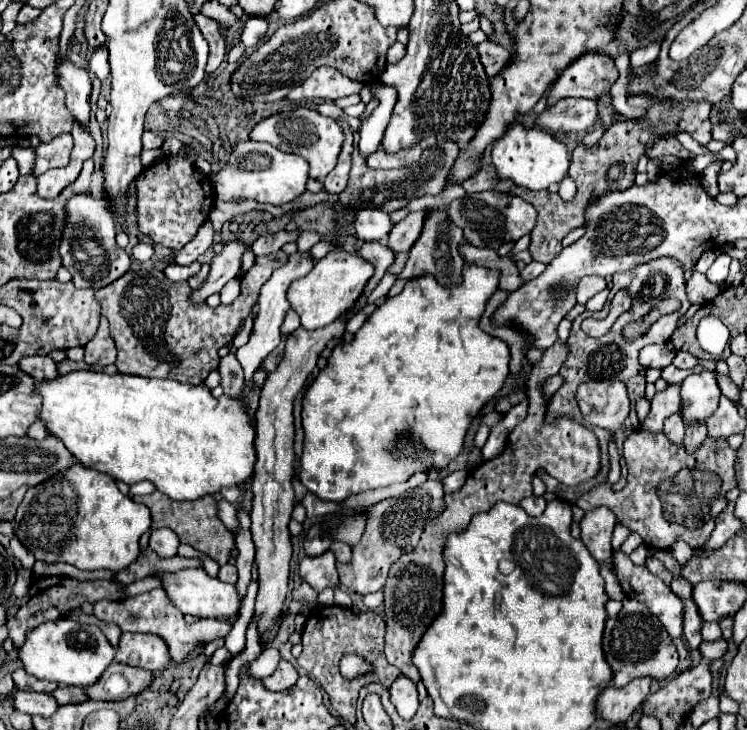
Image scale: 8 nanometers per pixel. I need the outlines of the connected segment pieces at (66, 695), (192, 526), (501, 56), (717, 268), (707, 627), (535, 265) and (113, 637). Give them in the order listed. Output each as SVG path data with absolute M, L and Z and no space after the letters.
M59 686L51 694L57 700L57 704L79 704L87 700L83 688L75 688L75 686Z
M153 492L149 496L133 496L133 500L145 504L151 510L151 520L153 520L151 530L161 526L171 528L183 544L189 544L195 550L203 552L205 556L215 560L219 566L229 562L229 552L235 546L233 534L219 520L217 500L213 496L205 496L205 500L193 500L193 504L177 504L177 500L169 500L167 496L161 496L161 492Z
M485 40L485 42L477 44L477 52L479 52L481 64L485 68L485 74L489 78L493 78L507 64L507 60L511 58L509 50L505 50L503 46L499 46L499 44L491 42L491 40Z
M719 254L715 258L715 262L711 264L711 268L705 272L707 280L715 282L715 284L723 284L725 278L727 278L727 274L729 274L729 262L731 262L729 254Z
M705 622L701 632L703 632L703 640L705 642L715 642L715 640L721 638L721 630L719 630L717 622Z
M531 262L531 264L527 264L527 266L521 270L521 278L523 278L525 282L529 282L529 280L537 278L543 270L545 270L545 266L543 266L541 262Z
M99 622L99 628L101 632L107 636L107 640L111 642L111 646L115 648L117 642L119 642L119 636L121 636L121 630L117 628L117 624L107 624L107 622Z

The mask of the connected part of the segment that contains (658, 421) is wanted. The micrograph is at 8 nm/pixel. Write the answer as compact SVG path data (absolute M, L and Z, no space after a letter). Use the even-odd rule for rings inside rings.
M671 384L665 392L659 392L651 402L653 402L653 406L651 406L647 418L641 422L641 430L645 430L645 432L661 432L665 418L669 418L671 414L675 414L679 410L679 404L681 404L679 384ZM671 392L675 392L675 404L671 402ZM661 400L663 400L663 404L661 404Z

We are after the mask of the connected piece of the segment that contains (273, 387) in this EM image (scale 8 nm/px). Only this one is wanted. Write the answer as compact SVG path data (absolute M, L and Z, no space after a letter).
M337 318L333 324L319 328L319 330L305 330L305 328L297 328L289 338L287 338L287 346L283 352L283 360L277 366L275 372L271 372L263 384L261 390L261 400L259 400L259 410L257 410L257 438L255 438L255 452L257 452L257 462L255 462L255 472L253 472L253 480L251 480L251 492L253 492L253 506L251 506L251 534L253 534L253 542L257 548L257 556L255 556L255 564L259 570L259 594L255 600L255 616L257 616L257 624L259 624L259 632L263 632L261 636L261 646L265 648L267 642L271 642L279 630L279 616L283 612L283 600L287 594L287 578L289 578L289 560L291 560L291 536L289 536L289 520L291 520L291 512L293 512L293 504L295 504L295 492L293 492L293 462L295 462L295 452L293 452L293 402L295 396L299 394L299 390L303 388L303 384L307 382L307 376L315 370L317 358L319 354L327 348L327 344L335 338L343 338L345 332L345 320Z

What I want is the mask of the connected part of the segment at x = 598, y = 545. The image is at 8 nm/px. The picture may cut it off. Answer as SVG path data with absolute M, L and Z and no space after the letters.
M597 506L585 512L579 524L581 524L581 540L589 548L591 556L597 562L609 562L613 556L611 534L617 524L617 518L613 516L613 512L605 506Z

